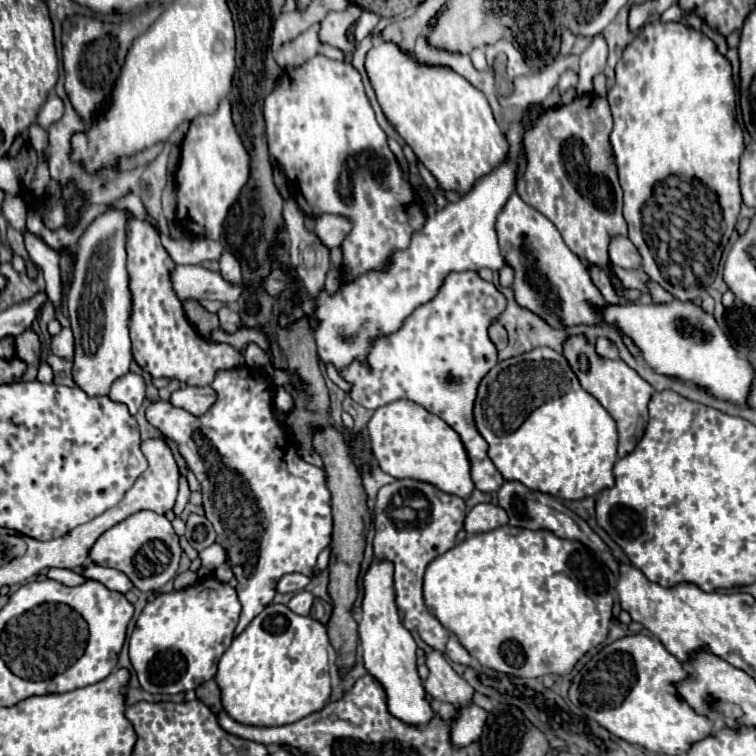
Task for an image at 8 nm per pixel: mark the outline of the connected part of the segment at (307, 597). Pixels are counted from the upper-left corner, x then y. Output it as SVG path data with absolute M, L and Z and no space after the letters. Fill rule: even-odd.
M297 592L287 606L299 616L309 616L311 608L313 608L313 594L311 592Z

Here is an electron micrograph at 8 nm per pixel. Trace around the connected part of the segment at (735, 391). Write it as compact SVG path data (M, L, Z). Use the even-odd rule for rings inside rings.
M673 300L671 304L621 304L621 306L613 306L609 304L603 310L603 320L607 324L619 326L619 330L627 336L633 338L633 342L637 344L637 348L641 350L645 362L657 372L657 374L665 374L665 376L677 376L683 382L693 382L699 388L707 388L707 392L719 400L727 400L733 404L747 404L747 394L751 390L751 380L755 376L753 366L737 356L737 352L733 350L733 346L729 344L727 336L723 334L721 326L715 322L715 318L711 314L705 314L699 306L695 306L693 302L679 302Z

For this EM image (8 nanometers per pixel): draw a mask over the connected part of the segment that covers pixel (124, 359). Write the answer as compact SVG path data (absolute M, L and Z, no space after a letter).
M111 210L97 218L81 236L75 252L73 282L67 294L69 320L75 336L73 380L91 398L107 396L113 382L129 372L131 340L127 320L131 294L127 290L127 268L123 250L123 222L129 212Z

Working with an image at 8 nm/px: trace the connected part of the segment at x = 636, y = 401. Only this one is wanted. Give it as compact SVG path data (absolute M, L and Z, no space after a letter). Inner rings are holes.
M575 336L565 342L565 358L569 360L573 372L577 374L581 386L599 400L599 404L613 416L619 430L619 458L631 454L647 428L647 404L653 396L653 386L645 382L633 368L629 368L623 360L603 360L593 346L583 338Z

